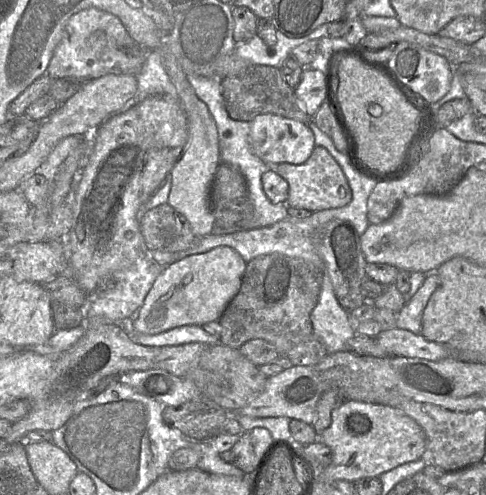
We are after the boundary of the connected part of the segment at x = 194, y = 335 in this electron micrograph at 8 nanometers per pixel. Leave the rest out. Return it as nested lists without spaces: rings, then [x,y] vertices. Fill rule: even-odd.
[[[132,320],[115,324],[121,324],[125,332],[134,342],[149,347],[177,346],[192,342],[204,343],[206,345],[220,343],[217,337],[211,336],[202,326],[198,325],[184,325],[159,334],[146,335],[132,329]]]

